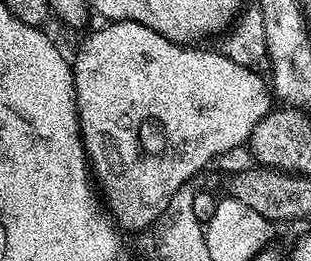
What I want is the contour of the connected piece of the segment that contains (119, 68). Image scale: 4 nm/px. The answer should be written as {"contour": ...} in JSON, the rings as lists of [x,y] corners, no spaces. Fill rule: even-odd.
{"contour":[[[107,21],[105,24],[102,24],[102,27],[99,30],[94,30],[82,43],[78,46],[78,55],[75,58],[72,58],[72,69],[74,72],[74,91],[76,92],[76,104],[78,105],[78,123],[80,124],[80,132],[82,133],[82,143],[86,149],[86,157],[90,160],[90,169],[92,171],[93,181],[96,183],[97,189],[101,191],[104,195],[105,205],[110,211],[111,218],[114,219],[115,223],[123,231],[126,230],[138,230],[137,232],[146,232],[151,229],[152,226],[158,222],[159,218],[167,213],[168,202],[171,200],[172,196],[175,195],[176,190],[180,188],[185,182],[197,179],[199,176],[198,173],[205,168],[206,165],[210,166],[220,155],[228,153],[237,146],[245,146],[249,143],[250,134],[256,128],[256,124],[260,124],[260,120],[264,120],[264,116],[268,116],[270,110],[272,109],[272,90],[268,85],[267,79],[262,78],[257,69],[245,66],[244,64],[236,64],[236,60],[228,60],[228,56],[224,56],[217,49],[214,50],[198,50],[202,48],[195,48],[190,44],[183,44],[181,42],[170,42],[164,36],[160,36],[160,32],[156,32],[152,28],[148,28],[144,24],[139,22],[111,22]]]}

